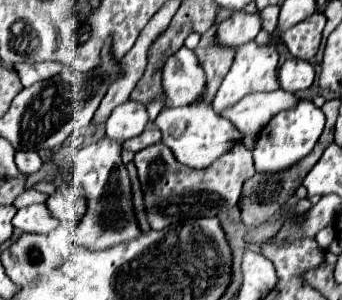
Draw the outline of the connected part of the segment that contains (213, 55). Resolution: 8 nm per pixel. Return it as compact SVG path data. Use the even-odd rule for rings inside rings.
M212 25L200 37L200 43L194 49L194 53L196 53L198 63L202 65L202 69L206 71L206 77L208 77L206 93L204 93L204 97L202 97L200 103L212 103L212 97L216 95L222 79L230 71L230 65L232 65L236 49L232 49L232 47L220 47L220 43L216 43L216 25Z

